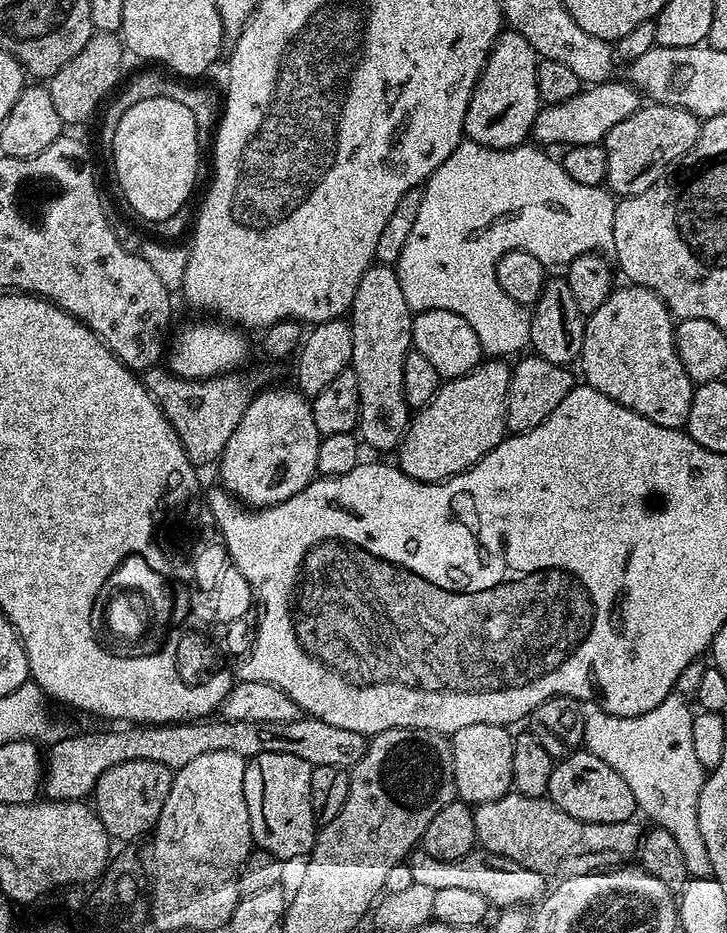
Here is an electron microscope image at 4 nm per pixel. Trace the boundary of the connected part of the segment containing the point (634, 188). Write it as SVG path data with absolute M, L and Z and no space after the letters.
M655 102L645 103L637 112L630 114L630 118L622 118L622 122L618 122L618 126L611 128L604 135L602 141L604 146L604 179L608 191L612 193L613 197L623 198L637 196L650 190L650 186L654 186L654 182L662 179L665 171L671 169L681 156L687 154L694 146L694 142L698 142L701 123L701 117L696 116L690 110Z

